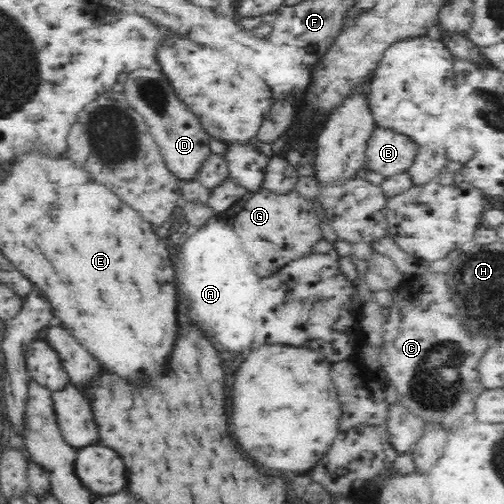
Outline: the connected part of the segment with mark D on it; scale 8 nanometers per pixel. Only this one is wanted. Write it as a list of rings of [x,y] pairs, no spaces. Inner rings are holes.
[[[156,68],[126,76],[121,86],[128,105],[144,116],[148,130],[152,136],[156,136],[156,144],[160,144],[160,152],[164,152],[168,168],[172,168],[172,172],[176,172],[176,176],[184,178],[186,182],[195,181],[196,172],[201,168],[200,160],[208,156],[212,151],[208,146],[214,144],[208,142],[208,134],[202,130],[196,116],[188,112],[188,108],[184,108],[184,104],[178,100],[169,80]]]

